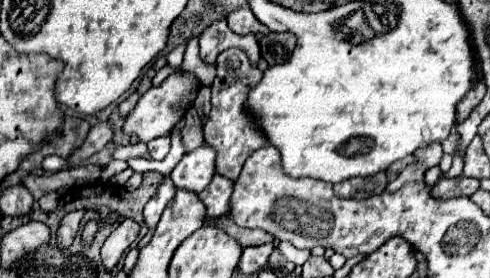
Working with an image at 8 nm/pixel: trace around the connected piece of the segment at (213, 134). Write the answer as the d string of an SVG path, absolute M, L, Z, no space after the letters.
M226 49L216 59L218 75L212 83L212 111L210 119L204 125L204 139L206 143L216 151L216 173L236 181L244 161L260 147L266 145L264 135L256 129L252 117L244 109L244 101L248 97L248 91L260 81L262 71L258 71L240 49Z

